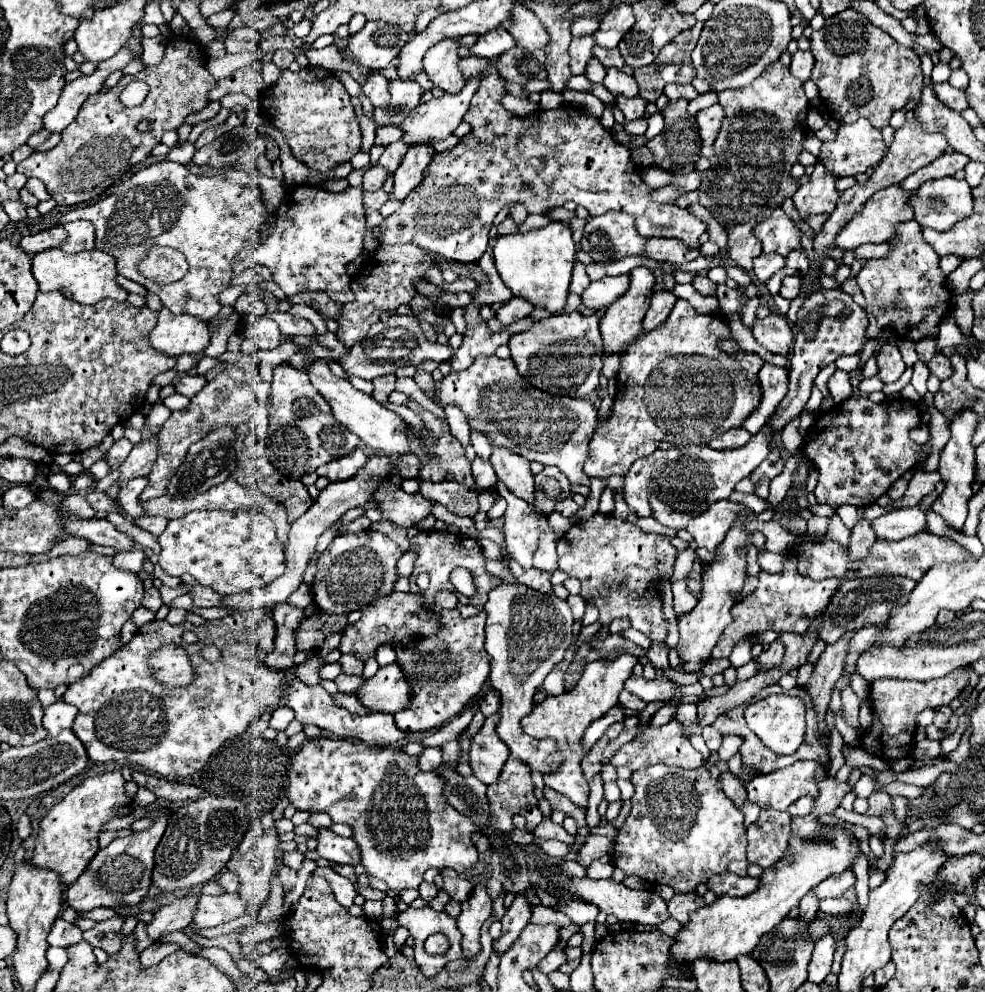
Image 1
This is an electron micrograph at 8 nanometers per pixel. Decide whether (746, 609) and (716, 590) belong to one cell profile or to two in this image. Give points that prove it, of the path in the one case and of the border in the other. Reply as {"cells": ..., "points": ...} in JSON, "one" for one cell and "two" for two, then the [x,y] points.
{"cells":"two","points":[[711,657],[711,652],[717,640],[721,637],[723,630],[732,622],[730,611],[735,602]]}

